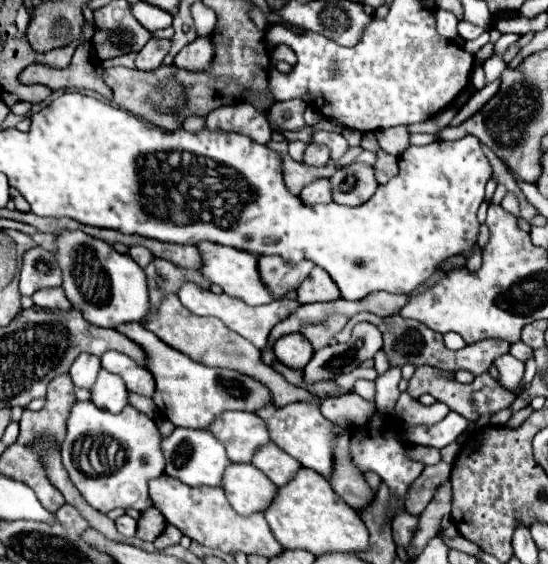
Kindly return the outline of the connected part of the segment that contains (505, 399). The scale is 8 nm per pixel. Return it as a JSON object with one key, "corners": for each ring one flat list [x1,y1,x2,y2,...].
{"corners":[[420,366,420,368,414,372,414,376,412,376,410,384,408,384,408,394,410,394,412,398,418,398,418,396,422,396,422,394,426,394,426,392,432,394,438,402,444,402,450,410,462,414,464,418,468,418,468,420,472,420,472,422,476,420,476,416,496,414,496,412,508,408,508,406,516,400,514,392,506,392,506,388,502,388,488,372,482,374,482,376,476,376,472,384,460,384,460,382,456,382,456,380,444,378,436,368]]}

